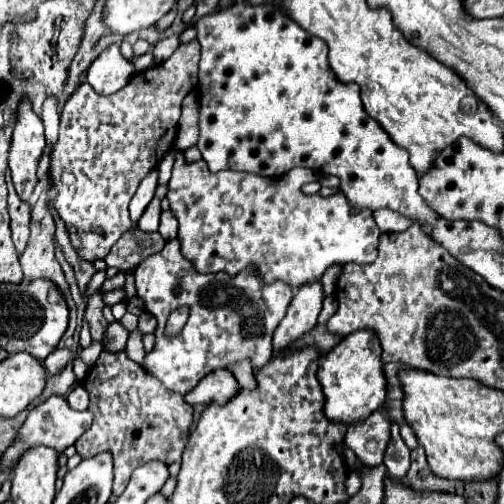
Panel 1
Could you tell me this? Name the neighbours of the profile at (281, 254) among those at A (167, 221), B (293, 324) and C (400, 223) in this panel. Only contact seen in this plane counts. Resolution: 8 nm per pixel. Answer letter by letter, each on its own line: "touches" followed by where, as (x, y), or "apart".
A: touches (176, 220)
B: touches (307, 284)
C: touches (376, 222)

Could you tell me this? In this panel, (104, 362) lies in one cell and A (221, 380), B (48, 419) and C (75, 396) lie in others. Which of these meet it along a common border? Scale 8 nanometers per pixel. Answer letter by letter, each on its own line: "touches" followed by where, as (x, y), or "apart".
A: touches (186, 402)
B: touches (89, 428)
C: touches (88, 394)

